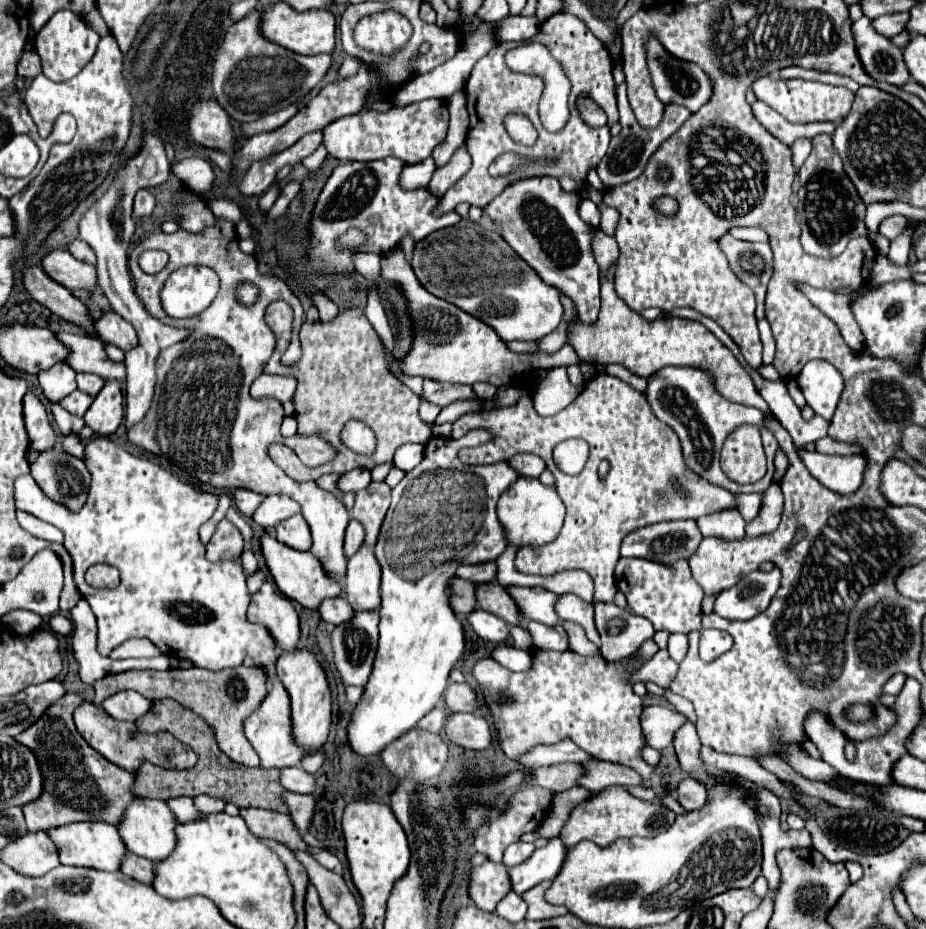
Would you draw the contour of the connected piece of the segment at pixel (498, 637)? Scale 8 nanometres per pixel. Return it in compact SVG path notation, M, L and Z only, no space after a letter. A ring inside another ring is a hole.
M475 609L467 615L467 621L471 625L471 629L485 641L493 641L493 643L505 643L509 637L509 627L503 619L483 611L483 609Z

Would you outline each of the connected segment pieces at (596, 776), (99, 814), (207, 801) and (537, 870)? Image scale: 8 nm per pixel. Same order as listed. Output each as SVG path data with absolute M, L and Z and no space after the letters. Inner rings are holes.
M589 759L589 763L581 763L581 767L585 767L585 775L581 775L579 785L589 789L591 793L601 791L605 787L611 785L641 785L641 777L625 765L619 763L609 763L609 761L601 761L601 759Z
M65 693L53 707L49 707L49 711L45 711L45 715L41 715L41 719L37 719L37 723L33 723L33 727L15 737L21 745L29 747L33 755L37 755L45 783L43 793L33 803L23 807L29 831L45 831L73 821L117 823L125 811L125 805L135 799L129 793L133 775L115 763L109 763L101 753L81 741L71 717L79 701L81 697L75 693Z
M201 794L197 795L197 797L193 797L193 803L195 803L195 807L197 807L201 813L223 811L223 807L225 807L225 803L223 803L223 801L219 801L219 799L215 799L206 794Z
M559 837L549 839L547 847L535 849L535 853L525 863L509 869L511 889L517 895L523 895L523 891L535 887L537 883L541 883L545 879L553 879L563 865L565 853L567 853L567 849Z

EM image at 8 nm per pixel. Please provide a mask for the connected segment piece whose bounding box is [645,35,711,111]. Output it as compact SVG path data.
M649 35L647 43L647 67L649 67L649 77L655 89L655 95L663 101L663 103L677 103L687 107L689 111L697 111L703 103L709 101L711 97L711 79L695 65L683 59L673 59L669 55L669 51L665 51L665 47L661 47L661 41L655 35Z

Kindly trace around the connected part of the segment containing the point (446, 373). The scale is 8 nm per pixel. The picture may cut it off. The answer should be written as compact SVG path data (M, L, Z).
M401 245L393 247L389 255L381 255L381 279L387 283L395 283L405 301L407 311L411 319L411 331L413 331L413 345L411 349L397 359L397 365L403 375L411 377L425 377L425 379L437 379L439 383L463 383L463 385L475 385L479 381L491 383L495 387L503 387L523 373L533 369L551 369L551 367L569 367L577 365L577 353L573 347L563 345L553 355L519 355L505 347L501 337L483 321L479 321L473 315L467 315L459 307L453 307L451 303L431 295L421 287L419 279L415 277L411 263L405 259L405 253Z

